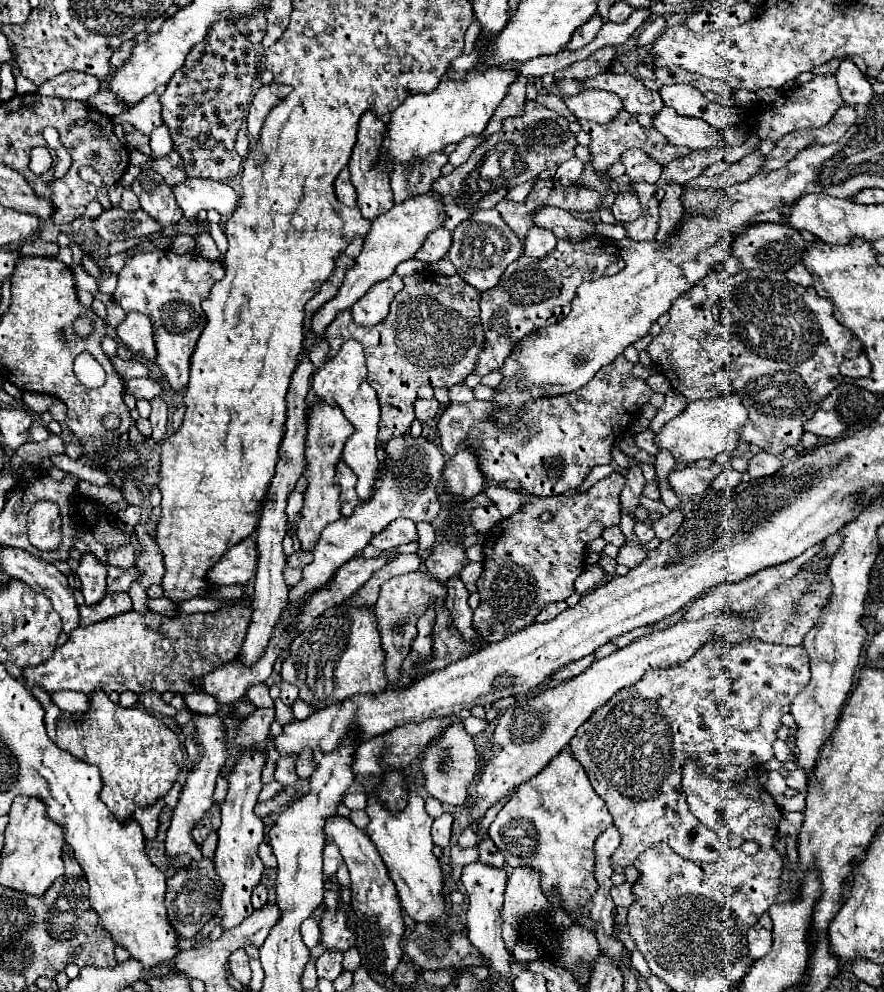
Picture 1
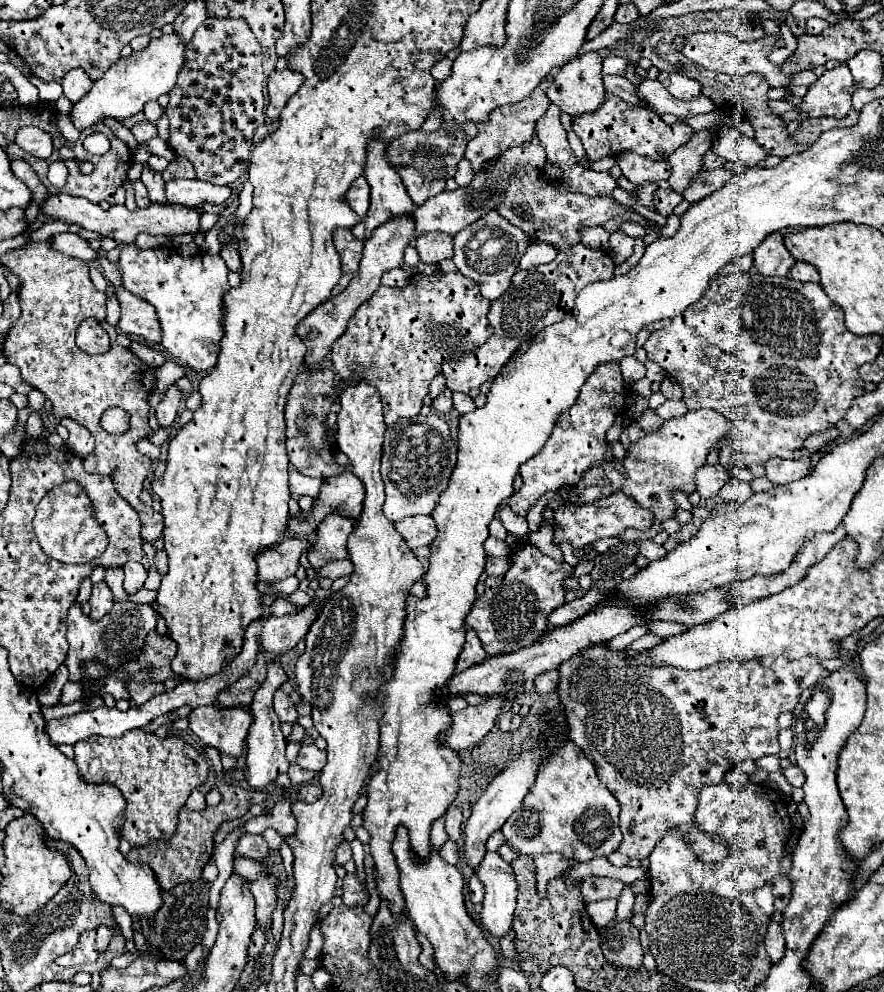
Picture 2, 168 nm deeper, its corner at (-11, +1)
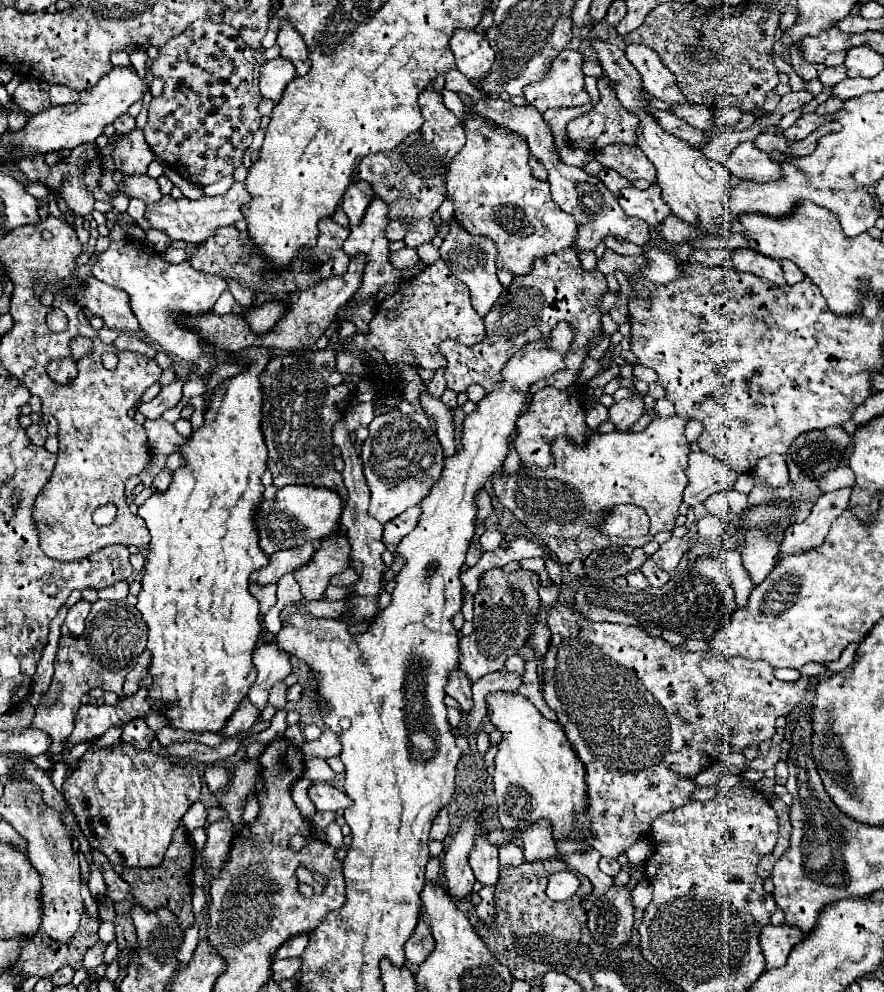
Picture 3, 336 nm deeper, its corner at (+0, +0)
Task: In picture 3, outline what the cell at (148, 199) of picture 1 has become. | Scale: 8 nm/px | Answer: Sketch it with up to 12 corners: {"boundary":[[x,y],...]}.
{"boundary":[[140,129],[114,135],[118,171],[144,175],[154,153]]}

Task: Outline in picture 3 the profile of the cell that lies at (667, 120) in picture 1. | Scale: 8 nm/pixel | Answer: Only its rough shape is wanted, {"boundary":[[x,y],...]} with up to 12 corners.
{"boundary":[[740,143],[726,169],[740,179],[776,181],[780,165]]}

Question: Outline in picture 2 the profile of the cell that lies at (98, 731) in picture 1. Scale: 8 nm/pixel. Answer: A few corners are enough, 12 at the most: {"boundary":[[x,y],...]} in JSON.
{"boundary":[[177,736],[75,746],[87,784],[121,790],[131,846],[169,842],[209,774]]}

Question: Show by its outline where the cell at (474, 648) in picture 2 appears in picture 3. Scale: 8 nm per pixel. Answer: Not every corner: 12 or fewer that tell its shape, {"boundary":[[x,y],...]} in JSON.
{"boundary":[[458,667],[450,671],[446,693],[472,709],[472,683]]}

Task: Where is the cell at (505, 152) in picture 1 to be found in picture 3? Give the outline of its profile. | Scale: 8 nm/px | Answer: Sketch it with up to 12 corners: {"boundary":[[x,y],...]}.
{"boundary":[[390,221],[386,237],[390,241],[404,239],[412,221]]}

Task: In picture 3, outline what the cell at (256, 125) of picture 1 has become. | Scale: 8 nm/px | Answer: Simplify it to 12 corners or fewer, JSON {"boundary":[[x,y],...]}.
{"boundary":[[282,57],[260,67],[260,93],[276,103],[296,77]]}

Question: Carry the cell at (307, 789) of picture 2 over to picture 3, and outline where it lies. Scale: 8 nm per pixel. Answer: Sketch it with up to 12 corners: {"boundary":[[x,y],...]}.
{"boundary":[[330,783],[308,789],[318,811],[338,811],[352,799]]}

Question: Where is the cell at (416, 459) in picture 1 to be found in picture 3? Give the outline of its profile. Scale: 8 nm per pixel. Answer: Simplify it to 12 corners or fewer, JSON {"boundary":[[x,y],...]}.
{"boundary":[[376,415],[360,459],[384,525],[444,469],[432,417]]}

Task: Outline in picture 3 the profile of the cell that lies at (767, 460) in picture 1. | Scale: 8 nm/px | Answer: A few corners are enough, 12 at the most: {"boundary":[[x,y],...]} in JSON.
{"boundary":[[782,455],[762,457],[754,469],[756,477],[772,487],[790,481]]}

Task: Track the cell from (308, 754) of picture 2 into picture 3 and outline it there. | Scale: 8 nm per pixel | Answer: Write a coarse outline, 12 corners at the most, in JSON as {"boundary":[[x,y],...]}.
{"boundary":[[330,729],[300,747],[304,761],[340,755],[342,745]]}

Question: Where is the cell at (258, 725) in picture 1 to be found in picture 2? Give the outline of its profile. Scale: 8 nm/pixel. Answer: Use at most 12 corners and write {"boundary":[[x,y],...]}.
{"boundary":[[275,692],[273,706],[281,722],[295,722],[297,710],[289,694]]}

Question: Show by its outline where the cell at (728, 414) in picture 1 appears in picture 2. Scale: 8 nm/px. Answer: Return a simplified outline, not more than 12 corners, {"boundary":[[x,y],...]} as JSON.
{"boundary":[[691,410],[605,460],[561,504],[625,492],[655,522],[675,518],[673,492],[695,492],[693,476],[729,432],[713,410]]}

